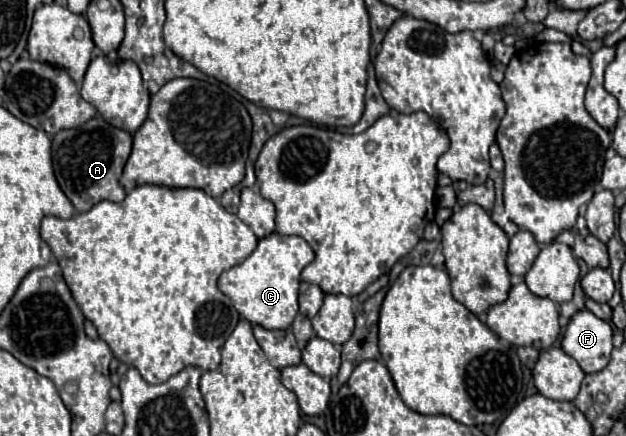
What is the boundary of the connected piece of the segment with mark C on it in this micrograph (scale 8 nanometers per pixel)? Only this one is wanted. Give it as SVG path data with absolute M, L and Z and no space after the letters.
M277 232L259 240L255 252L241 264L225 270L219 276L219 290L231 298L235 310L251 324L267 330L285 330L291 326L299 306L297 292L301 270L315 258L311 246L301 236L281 236Z

